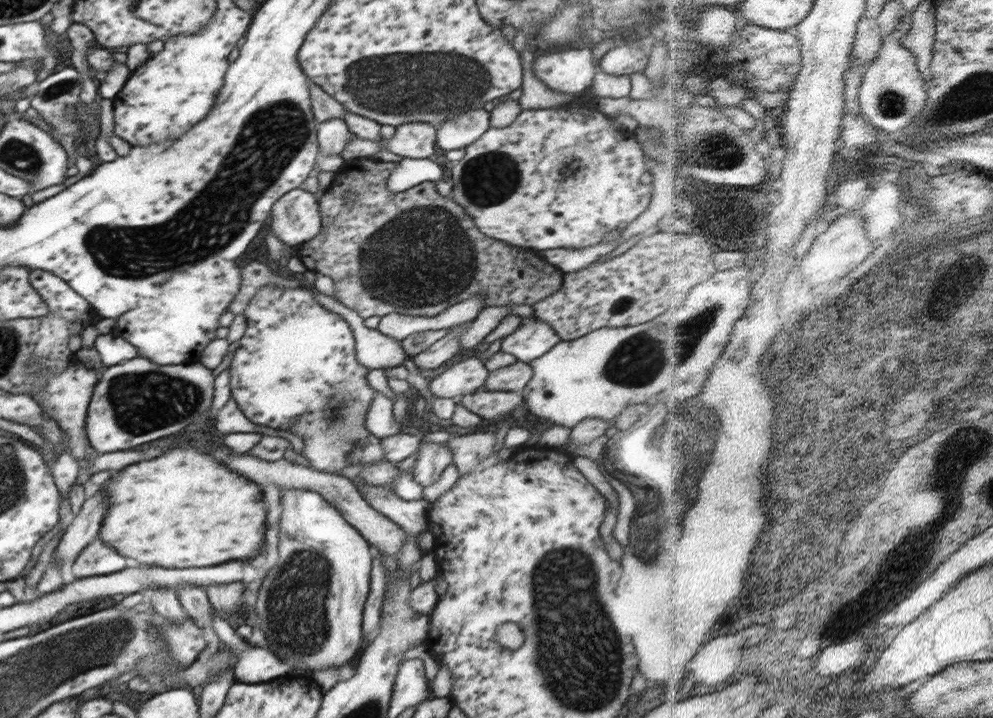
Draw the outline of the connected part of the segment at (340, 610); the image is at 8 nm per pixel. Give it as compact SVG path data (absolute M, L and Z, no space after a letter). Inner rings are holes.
M289 488L284 490L284 498L282 498L282 522L280 522L280 548L278 548L278 562L273 568L267 572L267 575L261 582L261 588L258 593L256 602L256 612L258 614L258 625L260 630L264 631L267 644L271 646L272 652L281 658L286 664L301 665L309 673L314 670L324 668L340 669L342 666L350 662L356 652L360 650L363 641L362 621L363 609L370 593L371 571L372 571L372 554L370 552L369 543L348 524L344 515L333 505L331 505L320 493L310 492L309 490L298 490L297 488Z

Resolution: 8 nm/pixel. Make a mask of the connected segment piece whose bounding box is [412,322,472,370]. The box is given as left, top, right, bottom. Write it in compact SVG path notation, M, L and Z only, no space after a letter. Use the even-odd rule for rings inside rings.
M472 322L457 324L449 328L439 341L428 346L424 351L412 356L412 360L420 369L437 369L450 358L454 358L456 353L461 350L461 334L472 324Z

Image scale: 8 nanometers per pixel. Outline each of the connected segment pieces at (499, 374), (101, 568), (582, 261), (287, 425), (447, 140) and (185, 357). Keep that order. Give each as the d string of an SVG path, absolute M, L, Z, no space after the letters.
M516 361L510 366L493 370L489 373L485 384L481 386L486 390L521 391L533 375L529 363Z
M100 538L88 544L78 555L72 566L75 580L82 577L112 574L114 571L126 569L126 557L114 552Z
M617 240L617 242L602 242L579 249L568 247L553 248L552 250L539 251L539 253L543 256L544 261L558 267L565 274L578 272L578 270L586 268L600 257L610 254L621 243L620 240Z
M300 284L296 288L279 288L279 286L263 286L255 295L254 298L248 303L245 314L247 320L247 327L244 335L240 339L240 346L235 350L234 358L229 366L230 373L230 386L231 397L236 400L240 410L245 414L248 420L254 422L254 424L264 424L270 428L276 428L276 430L290 431L291 433L284 433L284 438L288 441L304 441L304 455L312 464L312 468L322 471L338 474L338 470L346 468L346 466L357 465L351 464L347 460L347 456L351 453L352 449L356 447L363 448L365 445L364 440L367 440L368 435L372 435L366 428L365 420L368 409L370 408L373 396L376 390L374 390L368 381L366 381L366 375L370 371L368 368L364 368L361 364L358 364L355 353L355 338L350 328L350 325L340 317L339 314L326 310L322 304L315 301L313 292L308 290Z
M487 108L459 114L437 128L437 143L444 150L466 148L480 138L491 126Z
M224 262L224 264L212 264L206 266L206 272L186 272L170 278L162 283L162 296L156 300L156 304L133 308L121 314L115 320L115 326L111 330L113 337L120 337L135 346L140 356L150 362L159 365L175 365L193 362L196 354L202 352L207 344L216 339L218 319L220 315L228 311L228 306L234 302L234 298L240 292L242 282L242 268L238 268L236 262Z

